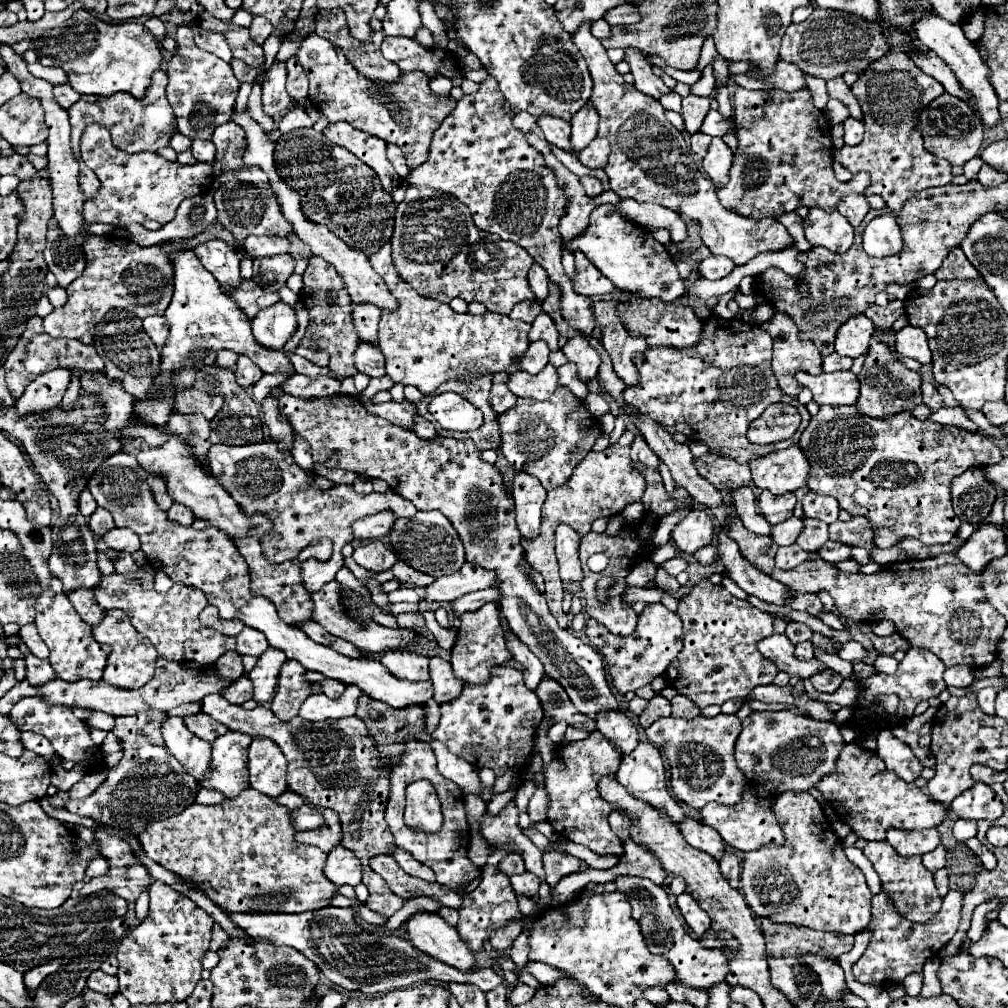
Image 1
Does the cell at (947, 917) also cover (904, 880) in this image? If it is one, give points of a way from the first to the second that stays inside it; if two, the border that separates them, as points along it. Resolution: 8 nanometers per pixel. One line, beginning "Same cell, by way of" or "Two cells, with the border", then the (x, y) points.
Two cells, with the border (882, 890), (890, 896), (896, 910), (902, 916), (915, 923), (926, 923), (930, 918), (933, 918), (940, 911), (942, 897)

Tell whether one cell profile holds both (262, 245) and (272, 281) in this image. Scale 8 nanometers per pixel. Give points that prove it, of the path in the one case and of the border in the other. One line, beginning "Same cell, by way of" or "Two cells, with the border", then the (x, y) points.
Two cells, with the border (254, 259), (277, 256), (278, 254), (288, 253)

